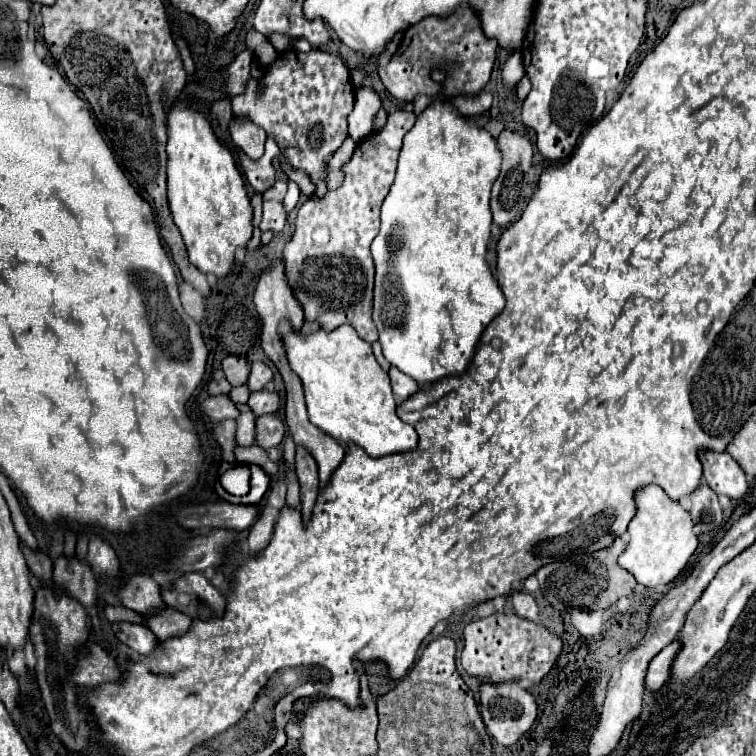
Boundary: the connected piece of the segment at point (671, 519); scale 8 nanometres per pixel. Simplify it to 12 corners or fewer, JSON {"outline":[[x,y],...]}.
{"outline":[[654,484],[636,490],[618,564],[666,586],[698,548],[692,518]]}

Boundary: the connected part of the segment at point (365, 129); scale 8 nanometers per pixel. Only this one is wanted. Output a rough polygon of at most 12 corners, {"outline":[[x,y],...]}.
{"outline":[[368,86],[356,90],[348,116],[354,142],[374,130],[378,94]]}

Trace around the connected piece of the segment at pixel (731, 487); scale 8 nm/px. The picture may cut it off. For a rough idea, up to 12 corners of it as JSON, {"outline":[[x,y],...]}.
{"outline":[[698,452],[716,494],[742,500],[748,482],[728,452]]}

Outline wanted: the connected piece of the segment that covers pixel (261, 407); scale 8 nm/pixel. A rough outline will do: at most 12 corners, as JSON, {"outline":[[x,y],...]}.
{"outline":[[252,392],[246,404],[254,416],[274,414],[278,394]]}

